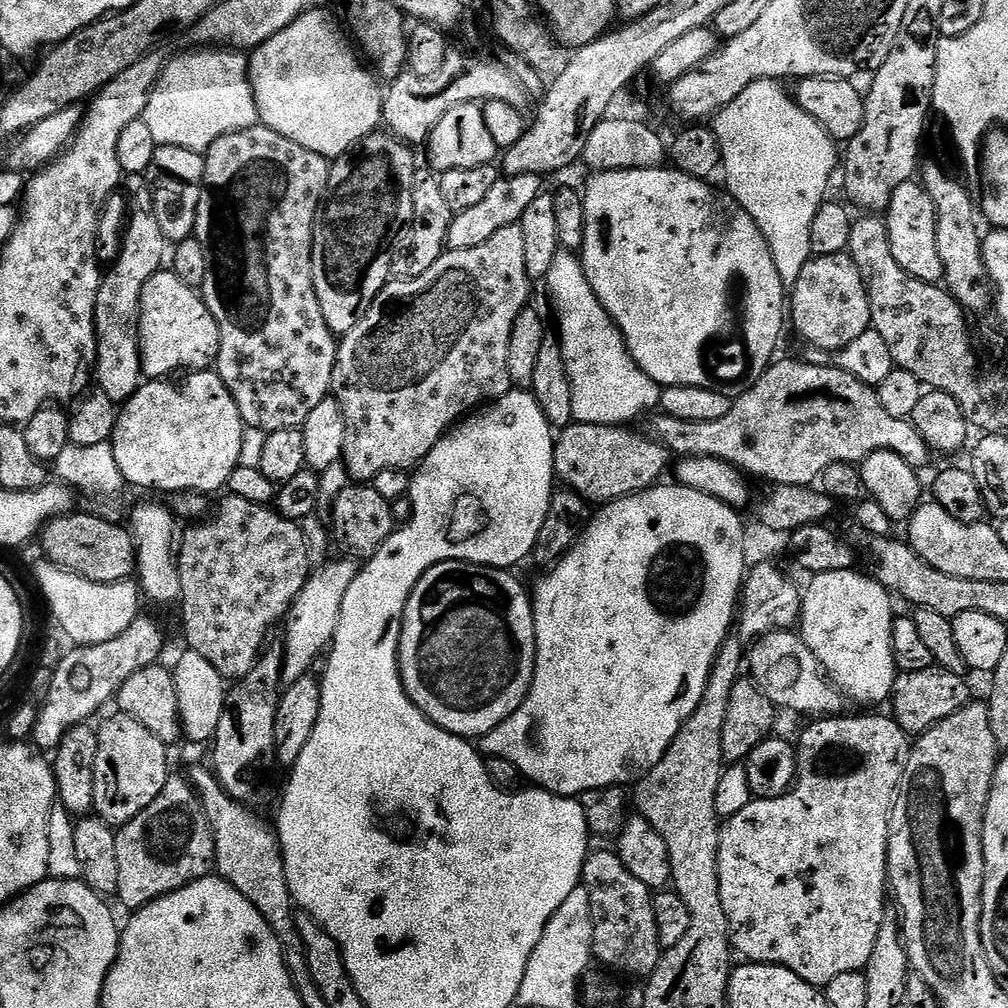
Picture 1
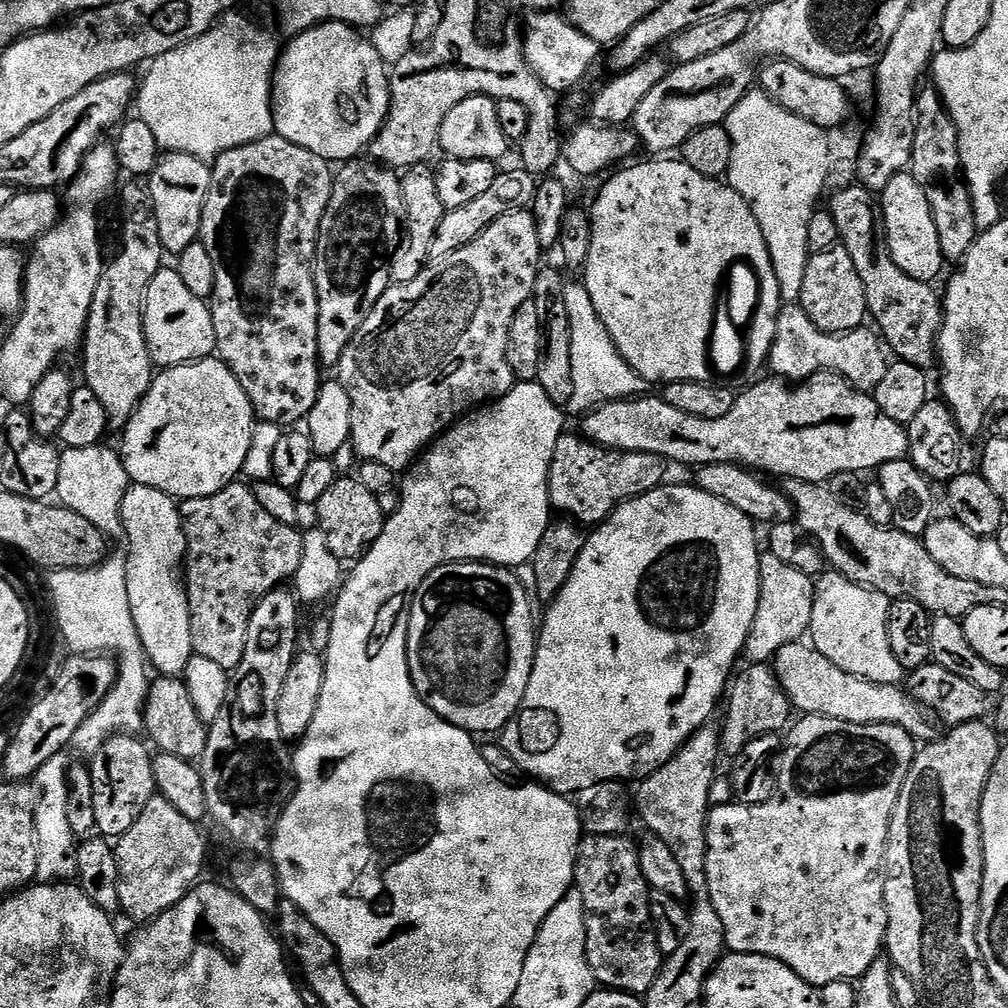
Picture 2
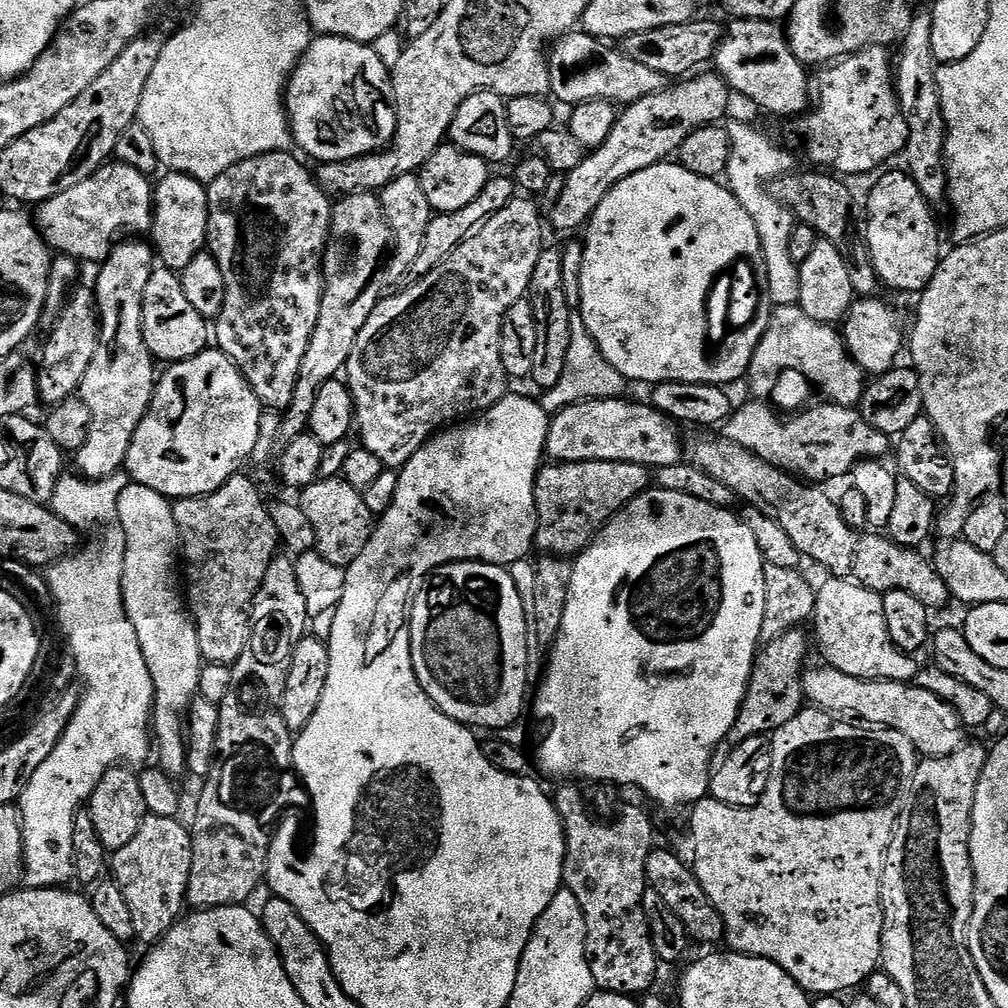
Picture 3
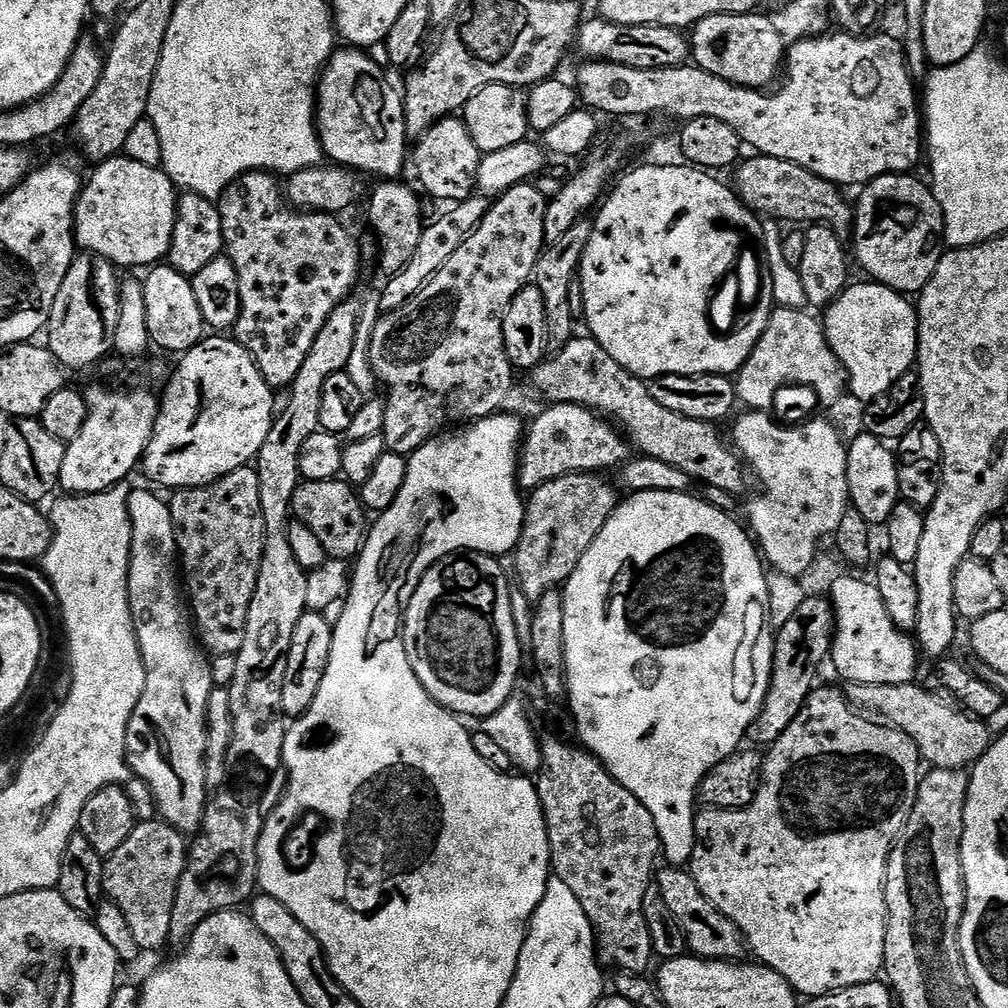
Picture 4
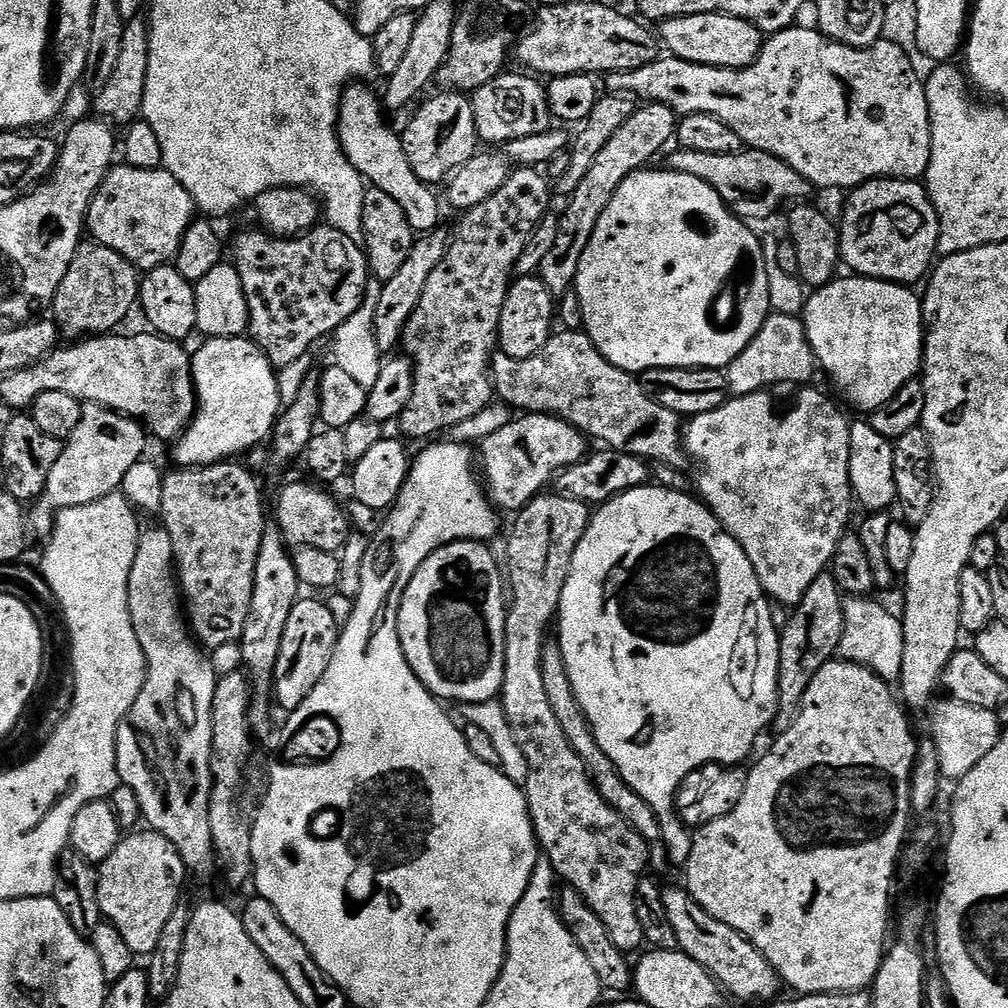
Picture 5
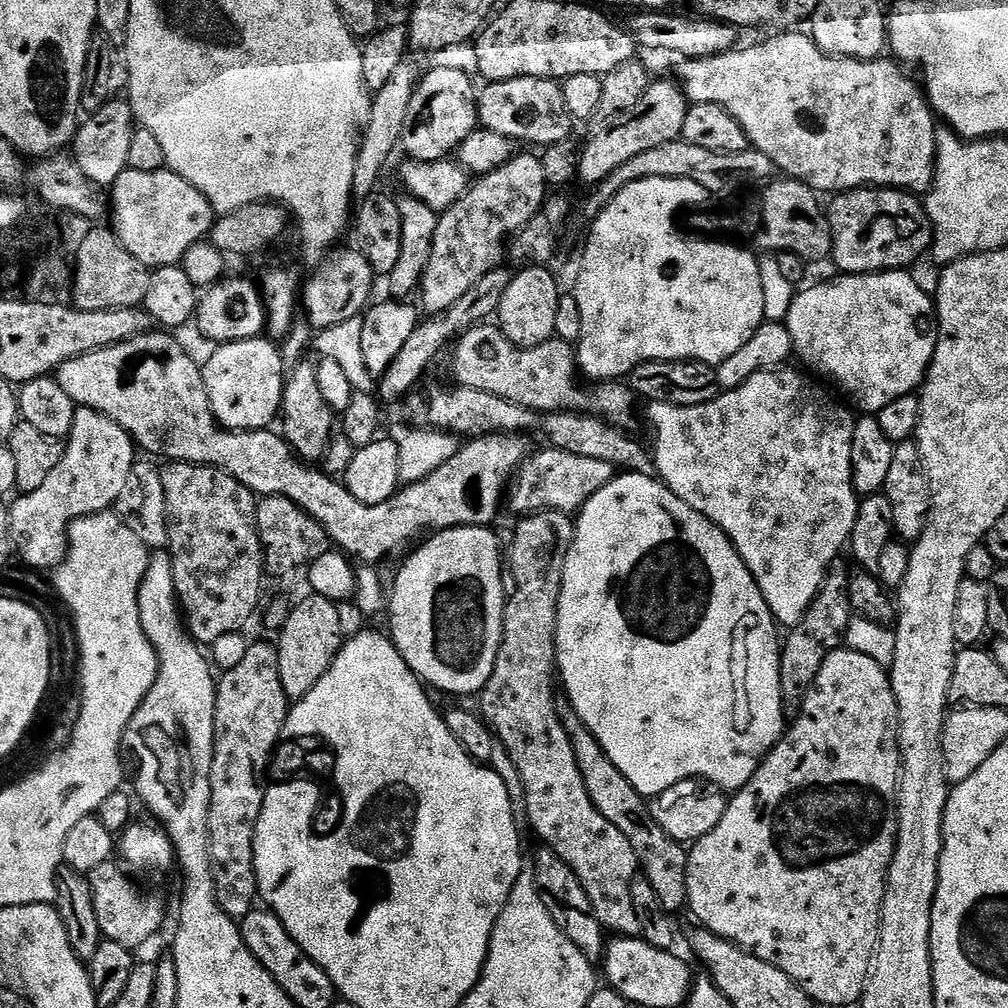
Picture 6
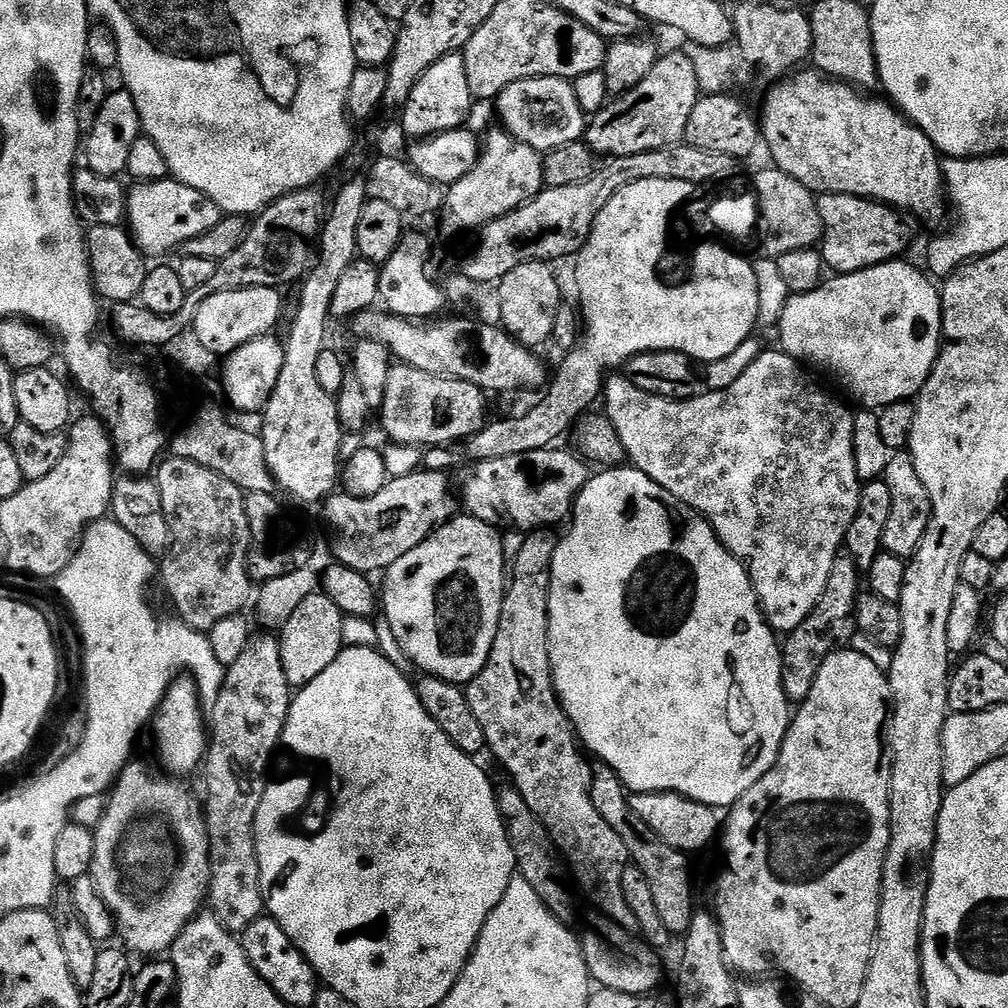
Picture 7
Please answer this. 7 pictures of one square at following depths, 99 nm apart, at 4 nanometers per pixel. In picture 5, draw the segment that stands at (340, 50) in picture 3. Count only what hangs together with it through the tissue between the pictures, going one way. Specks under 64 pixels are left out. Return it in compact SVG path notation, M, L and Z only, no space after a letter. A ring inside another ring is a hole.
M353 82L340 93L340 120L336 124L336 135L340 138L340 149L346 154L346 158L354 166L354 170L358 170L371 187L382 190L385 194L390 194L390 198L394 198L394 202L398 202L398 206L402 206L402 210L406 210L406 218L410 222L413 232L417 234L432 233L442 224L440 222L440 200L432 193L435 191L429 185L423 184L418 178L418 174L414 174L414 166L410 166L410 162L406 158L401 133L397 129L395 132L384 121L386 109L381 97L377 93L375 96L367 88L368 86L364 82Z

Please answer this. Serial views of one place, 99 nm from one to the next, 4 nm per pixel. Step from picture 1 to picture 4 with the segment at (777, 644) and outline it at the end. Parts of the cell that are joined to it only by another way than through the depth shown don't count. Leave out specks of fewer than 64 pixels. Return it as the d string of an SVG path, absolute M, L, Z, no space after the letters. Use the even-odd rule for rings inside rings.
M916 682L898 686L848 684L846 696L853 705L861 704L865 713L873 712L868 714L906 733L916 743L916 749L920 751L921 761L925 765L964 770L981 760L994 739L993 733L988 733L989 725L963 707L949 702L943 695L935 696L918 685Z

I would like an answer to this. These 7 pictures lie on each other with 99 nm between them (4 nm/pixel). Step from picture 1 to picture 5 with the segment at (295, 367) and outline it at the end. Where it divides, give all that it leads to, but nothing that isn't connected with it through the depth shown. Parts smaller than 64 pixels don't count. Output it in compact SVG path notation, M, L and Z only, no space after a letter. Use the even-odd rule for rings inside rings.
M317 226L295 238L277 238L264 230L255 231L237 238L234 257L248 303L247 335L263 350L273 368L283 370L298 363L323 336L331 337L358 310L370 277L368 257L357 241L337 228Z

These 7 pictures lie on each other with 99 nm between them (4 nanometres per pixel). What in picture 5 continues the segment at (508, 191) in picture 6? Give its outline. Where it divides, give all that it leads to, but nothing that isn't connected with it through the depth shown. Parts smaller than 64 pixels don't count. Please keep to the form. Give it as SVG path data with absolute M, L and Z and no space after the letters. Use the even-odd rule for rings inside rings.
M517 167L515 171L509 175L508 181L502 186L502 190L498 190L498 194L486 198L486 202L469 208L463 213L464 221L461 222L460 229L457 230L456 236L454 232L454 239L449 243L444 260L438 263L437 269L430 274L429 281L426 282L425 289L421 292L421 300L418 302L417 308L413 310L408 324L404 327L402 348L414 365L416 385L412 391L410 406L400 415L398 427L400 427L410 439L424 440L427 436L434 436L430 438L439 437L436 436L439 432L442 432L442 434L447 433L449 429L458 426L460 422L464 422L468 418L474 418L475 415L480 414L482 410L486 410L489 404L493 403L492 358L498 348L500 315L506 303L506 294L514 280L513 272L515 270L515 263L522 258L522 250L526 250L526 242L530 242L534 230L540 227L540 221L543 220L545 216L549 215L548 196L550 197L550 184L543 171L535 168Z

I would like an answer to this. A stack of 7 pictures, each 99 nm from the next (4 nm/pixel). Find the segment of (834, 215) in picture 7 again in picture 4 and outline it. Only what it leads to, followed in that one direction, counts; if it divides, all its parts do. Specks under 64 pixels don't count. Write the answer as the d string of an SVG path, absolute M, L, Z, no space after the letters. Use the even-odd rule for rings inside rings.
M912 174L879 176L863 185L864 193L854 204L850 237L855 263L857 260L875 283L885 284L901 294L923 292L946 251L942 210L931 187L914 177Z

